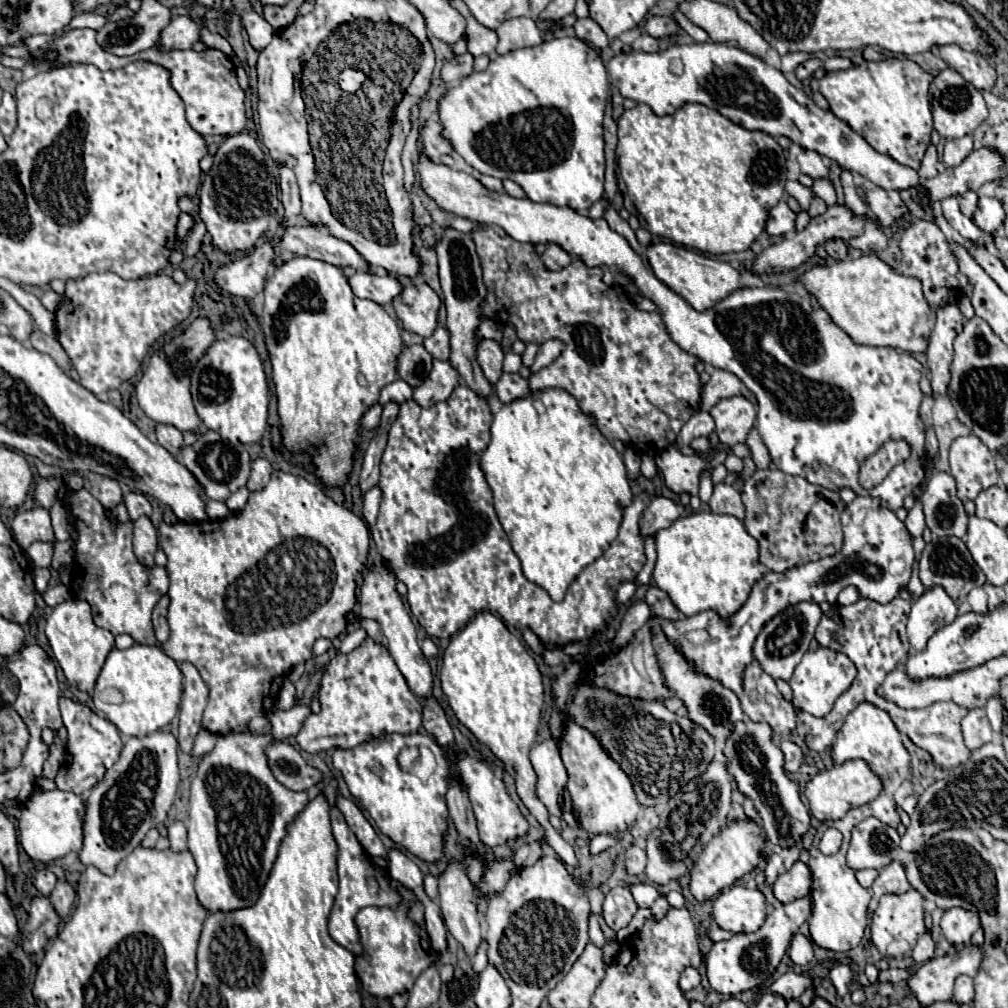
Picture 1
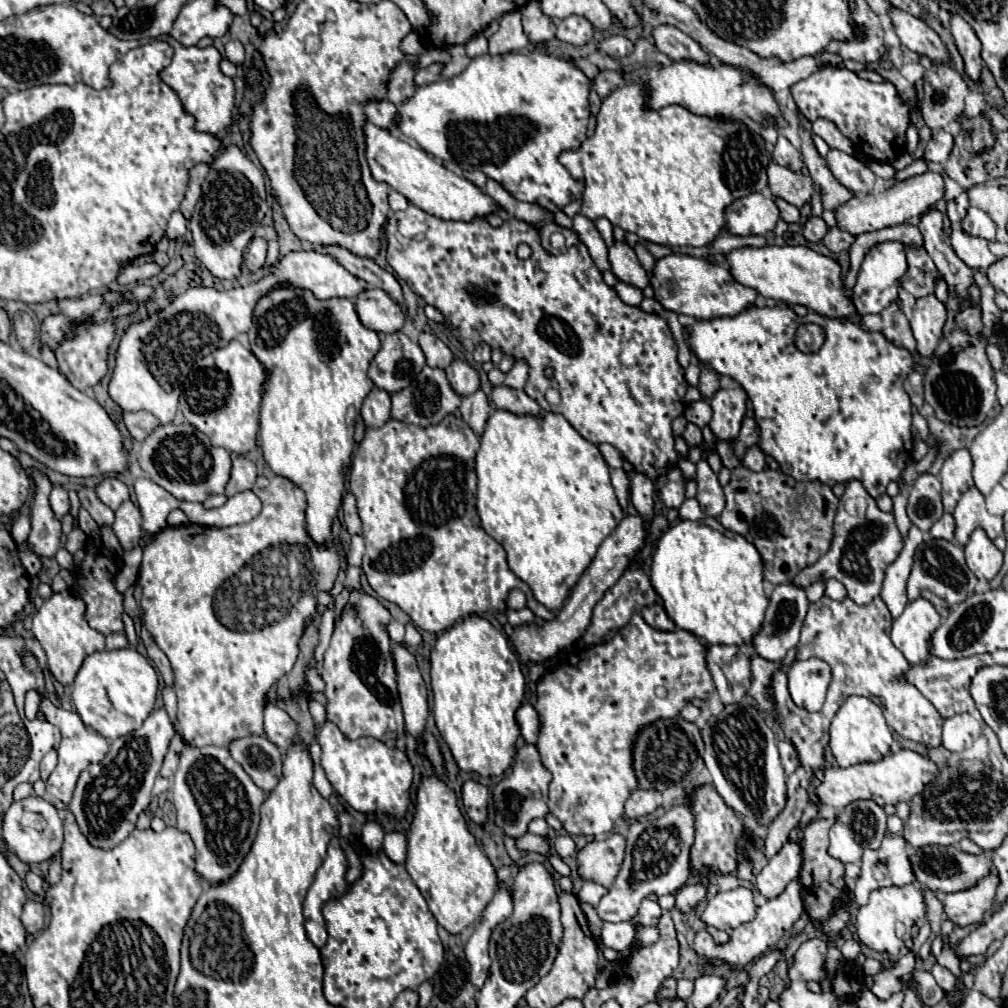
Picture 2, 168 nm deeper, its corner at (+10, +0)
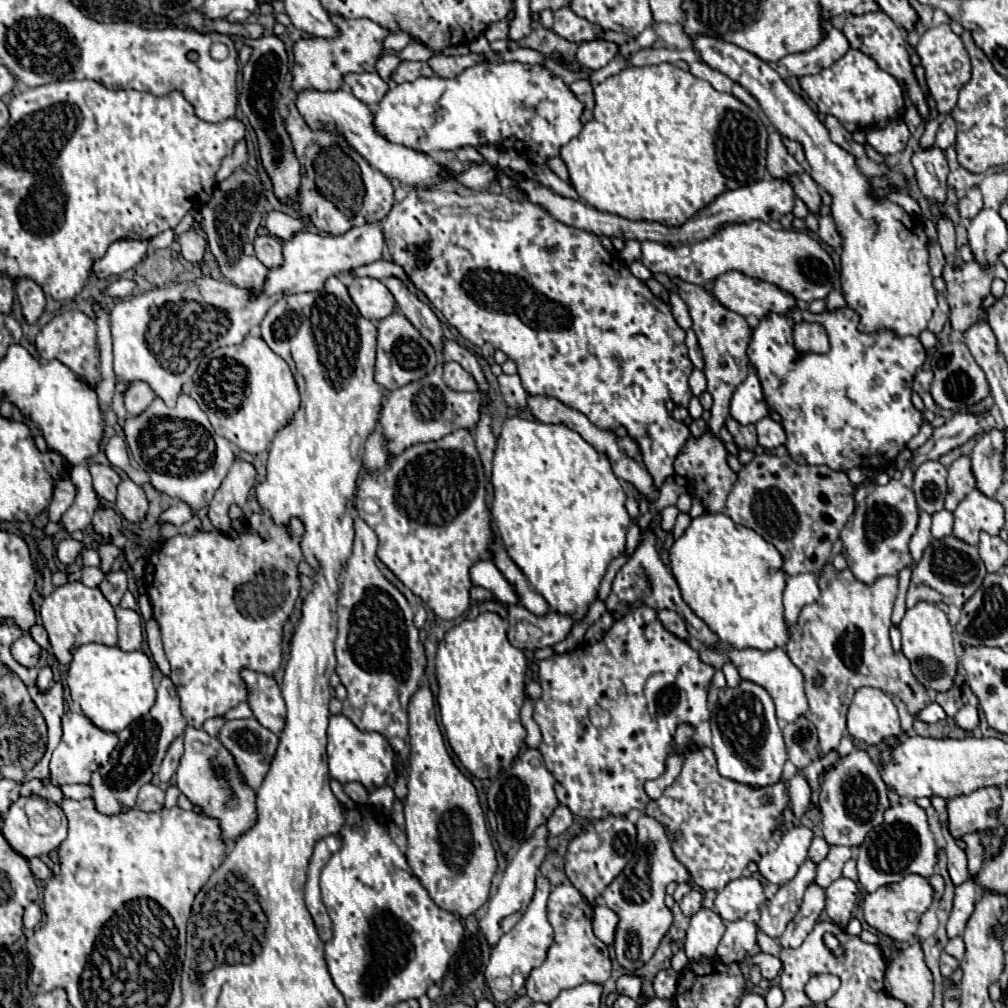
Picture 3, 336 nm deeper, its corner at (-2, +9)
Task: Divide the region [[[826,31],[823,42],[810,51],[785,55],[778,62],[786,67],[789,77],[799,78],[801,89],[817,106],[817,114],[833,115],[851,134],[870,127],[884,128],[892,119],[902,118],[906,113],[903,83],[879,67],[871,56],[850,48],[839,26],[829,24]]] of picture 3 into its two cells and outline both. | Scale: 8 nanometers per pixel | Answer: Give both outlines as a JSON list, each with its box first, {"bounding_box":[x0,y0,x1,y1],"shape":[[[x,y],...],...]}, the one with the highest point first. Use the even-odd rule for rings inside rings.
[{"bounding_box":[778,24,850,78],"shape":[[[829,24],[823,42],[805,53],[794,53],[779,59],[778,65],[786,67],[788,76],[801,78],[820,73],[833,64],[850,49],[847,37],[843,35],[839,26]]]},{"bounding_box":[798,48,906,133],"shape":[[[850,48],[833,66],[798,79],[800,87],[817,106],[817,114],[833,115],[849,133],[867,131],[870,127],[884,128],[892,119],[906,113],[903,101],[903,83],[884,71],[878,63],[862,51]]]}]

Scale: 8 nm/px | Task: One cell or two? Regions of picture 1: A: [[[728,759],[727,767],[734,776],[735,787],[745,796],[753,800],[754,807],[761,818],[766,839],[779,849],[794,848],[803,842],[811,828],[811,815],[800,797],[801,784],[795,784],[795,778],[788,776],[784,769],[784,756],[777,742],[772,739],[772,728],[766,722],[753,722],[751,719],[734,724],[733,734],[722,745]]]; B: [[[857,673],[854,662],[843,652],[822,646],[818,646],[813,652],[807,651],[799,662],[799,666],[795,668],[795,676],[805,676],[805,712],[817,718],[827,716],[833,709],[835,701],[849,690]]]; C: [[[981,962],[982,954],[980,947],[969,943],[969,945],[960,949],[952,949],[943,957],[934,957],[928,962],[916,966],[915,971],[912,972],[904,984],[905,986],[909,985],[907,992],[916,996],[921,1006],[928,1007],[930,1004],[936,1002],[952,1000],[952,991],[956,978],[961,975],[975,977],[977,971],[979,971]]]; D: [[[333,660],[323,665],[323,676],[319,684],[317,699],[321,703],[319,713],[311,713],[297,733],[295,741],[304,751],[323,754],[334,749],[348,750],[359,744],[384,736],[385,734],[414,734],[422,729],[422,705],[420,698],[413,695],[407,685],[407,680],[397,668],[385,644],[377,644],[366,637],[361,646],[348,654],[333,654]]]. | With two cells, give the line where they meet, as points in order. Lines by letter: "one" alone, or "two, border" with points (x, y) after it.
A: one
B: one
C: one
D: one

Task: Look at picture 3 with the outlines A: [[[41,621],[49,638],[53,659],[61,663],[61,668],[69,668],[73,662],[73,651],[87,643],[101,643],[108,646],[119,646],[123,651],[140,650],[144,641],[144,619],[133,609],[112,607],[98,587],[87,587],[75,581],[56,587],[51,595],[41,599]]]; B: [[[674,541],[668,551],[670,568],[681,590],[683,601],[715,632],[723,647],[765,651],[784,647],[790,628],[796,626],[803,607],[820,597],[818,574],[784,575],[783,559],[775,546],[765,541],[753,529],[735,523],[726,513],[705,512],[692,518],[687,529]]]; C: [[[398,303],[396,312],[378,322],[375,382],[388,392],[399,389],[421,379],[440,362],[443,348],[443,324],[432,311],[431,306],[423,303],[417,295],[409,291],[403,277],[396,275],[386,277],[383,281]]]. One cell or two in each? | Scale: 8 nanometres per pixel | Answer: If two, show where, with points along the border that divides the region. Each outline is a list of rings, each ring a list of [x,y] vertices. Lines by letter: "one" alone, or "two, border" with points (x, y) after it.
A: two, border (114, 608), (116, 627), (118, 645)
B: two, border (786, 576), (781, 599), (783, 603), (783, 617), (790, 627)
C: two, border (397, 311), (418, 332), (439, 353)

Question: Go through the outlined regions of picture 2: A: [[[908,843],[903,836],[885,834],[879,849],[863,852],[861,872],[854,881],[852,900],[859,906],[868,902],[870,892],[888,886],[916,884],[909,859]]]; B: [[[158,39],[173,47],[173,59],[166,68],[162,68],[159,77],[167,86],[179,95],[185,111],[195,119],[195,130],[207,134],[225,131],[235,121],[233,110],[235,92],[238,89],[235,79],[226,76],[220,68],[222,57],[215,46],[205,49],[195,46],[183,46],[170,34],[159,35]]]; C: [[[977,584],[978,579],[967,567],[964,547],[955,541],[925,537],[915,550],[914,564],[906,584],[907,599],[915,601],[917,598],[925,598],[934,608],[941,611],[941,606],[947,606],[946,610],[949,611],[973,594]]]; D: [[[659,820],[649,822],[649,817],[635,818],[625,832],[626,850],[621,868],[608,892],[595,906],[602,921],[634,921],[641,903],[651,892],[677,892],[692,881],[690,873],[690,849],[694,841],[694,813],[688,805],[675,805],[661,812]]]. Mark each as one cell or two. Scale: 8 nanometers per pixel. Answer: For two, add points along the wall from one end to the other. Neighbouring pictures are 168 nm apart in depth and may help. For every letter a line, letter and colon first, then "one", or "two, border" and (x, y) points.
A: one
B: one
C: one
D: one

